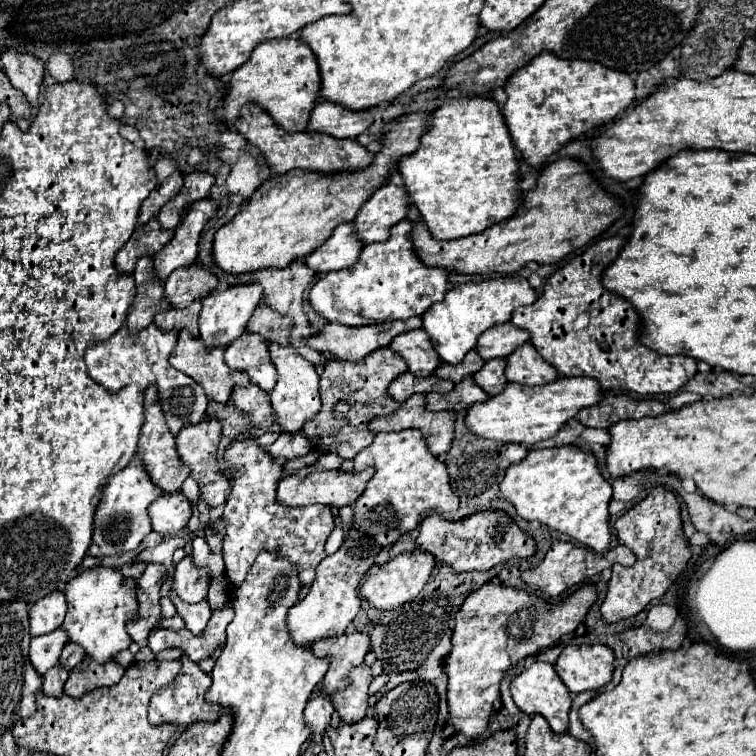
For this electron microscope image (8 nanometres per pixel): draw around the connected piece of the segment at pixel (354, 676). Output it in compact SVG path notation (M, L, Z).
M356 666L348 674L350 684L332 694L332 706L340 714L342 722L358 722L366 716L368 708L368 686L372 682L372 672L368 666Z

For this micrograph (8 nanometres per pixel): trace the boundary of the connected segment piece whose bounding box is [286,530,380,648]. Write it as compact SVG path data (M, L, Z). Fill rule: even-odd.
M350 530L344 544L338 548L336 554L326 556L318 568L316 578L312 586L308 588L308 594L296 602L286 616L286 628L294 644L298 646L310 646L316 640L336 638L342 636L352 622L352 618L360 610L360 598L358 598L358 586L362 576L368 572L368 568L374 564L374 556L380 552L380 546L376 546L370 538L364 538L364 534Z

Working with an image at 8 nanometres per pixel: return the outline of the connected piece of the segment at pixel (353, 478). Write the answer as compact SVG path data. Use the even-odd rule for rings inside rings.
M368 468L360 474L342 472L342 470L318 470L312 474L292 474L278 482L276 502L282 506L310 506L310 504L324 504L324 506L348 506L354 504L356 498L364 492L368 480L372 478L374 470Z

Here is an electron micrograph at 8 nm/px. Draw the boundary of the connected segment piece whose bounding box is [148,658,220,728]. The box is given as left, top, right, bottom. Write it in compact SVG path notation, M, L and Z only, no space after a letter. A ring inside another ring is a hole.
M180 658L180 662L182 662L182 670L174 678L174 682L168 688L154 692L150 700L148 707L150 724L156 724L156 726L176 724L176 726L188 728L194 722L216 722L216 718L220 718L220 706L208 706L208 702L204 700L206 690L210 688L210 676L204 674L198 668L198 664L192 662L190 658Z

